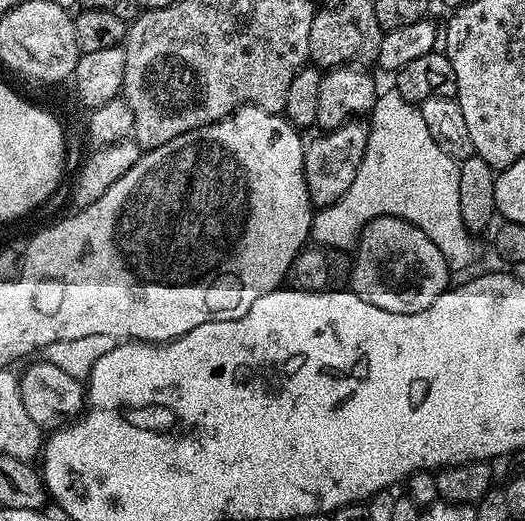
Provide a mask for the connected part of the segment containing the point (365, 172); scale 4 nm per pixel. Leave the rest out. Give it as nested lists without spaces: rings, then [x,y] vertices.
[[[395,91],[389,93],[381,92],[376,98],[376,105],[372,108],[370,114],[370,128],[368,131],[368,142],[366,143],[366,151],[362,163],[358,167],[358,171],[354,175],[354,183],[350,183],[350,191],[346,191],[346,195],[342,195],[342,199],[333,205],[323,206],[312,218],[312,232],[310,234],[311,240],[317,246],[327,247],[329,249],[338,249],[341,251],[351,250],[351,245],[355,246],[360,240],[360,233],[368,226],[368,224],[375,220],[376,217],[401,217],[403,221],[409,221],[412,225],[419,227],[424,236],[430,239],[430,243],[434,243],[434,247],[438,247],[438,251],[442,251],[442,255],[446,259],[449,270],[456,271],[456,269],[464,269],[467,265],[472,265],[476,261],[476,241],[473,234],[470,232],[467,225],[462,219],[462,207],[458,203],[458,175],[460,170],[457,162],[454,160],[451,153],[448,153],[442,147],[438,147],[436,140],[430,135],[430,131],[426,127],[426,119],[422,119],[419,108],[412,105],[406,99],[402,99],[402,95]]]

